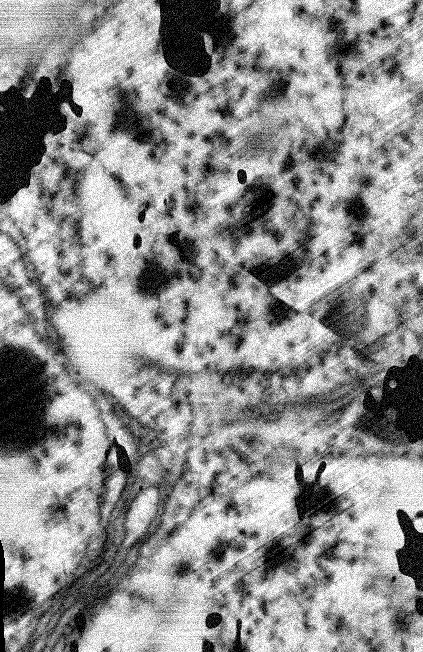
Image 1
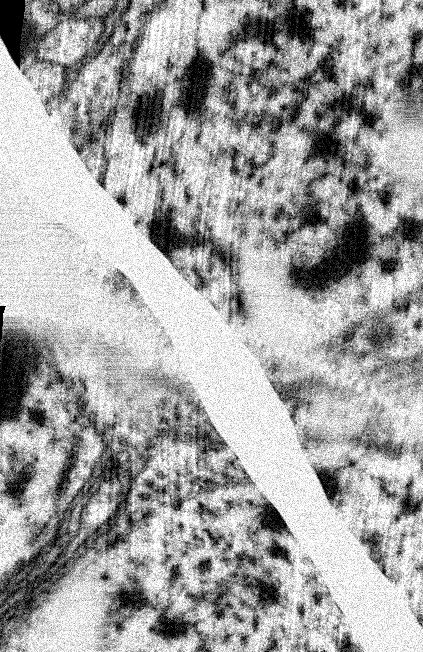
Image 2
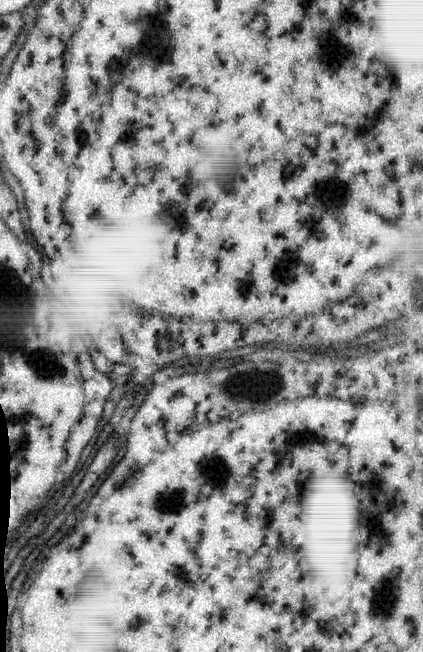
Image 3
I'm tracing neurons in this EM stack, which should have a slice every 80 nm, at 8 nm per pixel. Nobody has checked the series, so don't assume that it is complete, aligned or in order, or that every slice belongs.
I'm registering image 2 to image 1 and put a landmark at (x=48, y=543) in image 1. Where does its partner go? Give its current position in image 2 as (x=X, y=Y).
(x=0, y=531)

